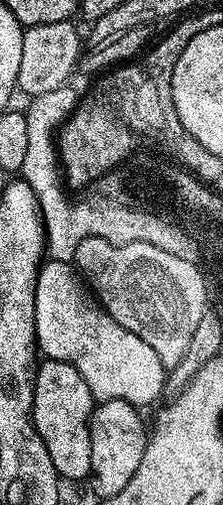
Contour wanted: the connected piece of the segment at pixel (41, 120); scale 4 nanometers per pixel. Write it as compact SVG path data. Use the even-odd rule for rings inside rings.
M73 82L61 85L56 90L46 92L32 97L25 108L28 131L28 147L20 175L33 188L38 198L40 214L51 214L51 198L69 198L66 189L63 187L63 176L61 173L60 161L56 150L56 137L59 129L66 123L82 99L82 89L78 89Z

